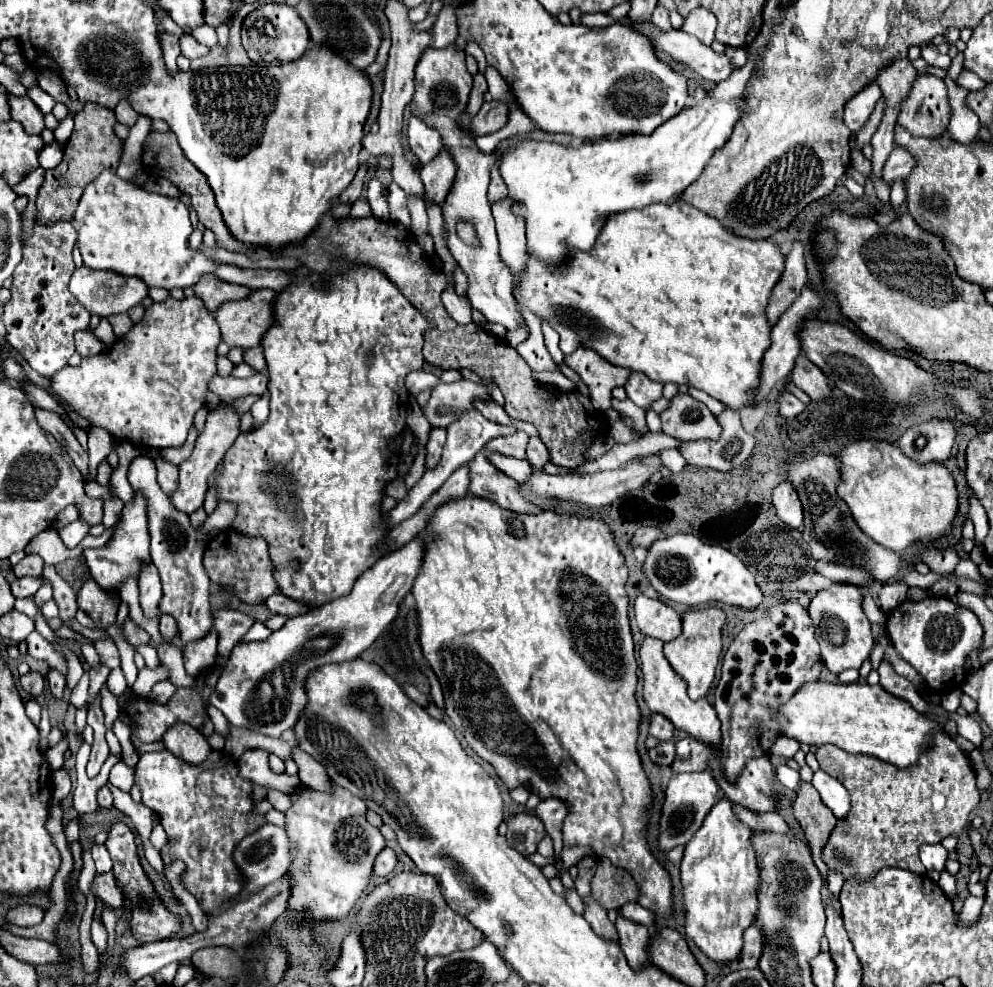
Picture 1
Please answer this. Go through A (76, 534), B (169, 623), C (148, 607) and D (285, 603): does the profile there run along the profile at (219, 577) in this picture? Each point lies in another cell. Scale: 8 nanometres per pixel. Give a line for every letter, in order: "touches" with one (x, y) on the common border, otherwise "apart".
A: apart
B: apart
C: apart
D: touches (270, 595)

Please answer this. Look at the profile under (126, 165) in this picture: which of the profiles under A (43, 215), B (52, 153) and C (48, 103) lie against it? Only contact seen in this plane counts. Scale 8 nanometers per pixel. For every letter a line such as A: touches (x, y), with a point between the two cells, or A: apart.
A: touches (120, 158)
B: apart
C: apart

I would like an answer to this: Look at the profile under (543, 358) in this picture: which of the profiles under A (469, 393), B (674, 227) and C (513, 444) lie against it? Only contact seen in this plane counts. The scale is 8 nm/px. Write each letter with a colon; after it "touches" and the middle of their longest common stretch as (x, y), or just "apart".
A: apart
B: touches (529, 309)
C: apart

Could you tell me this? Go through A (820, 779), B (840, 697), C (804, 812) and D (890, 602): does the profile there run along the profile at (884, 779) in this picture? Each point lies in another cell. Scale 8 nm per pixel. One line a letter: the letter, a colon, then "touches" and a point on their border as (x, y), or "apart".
A: touches (844, 788)
B: touches (881, 758)
C: touches (825, 844)
D: apart

